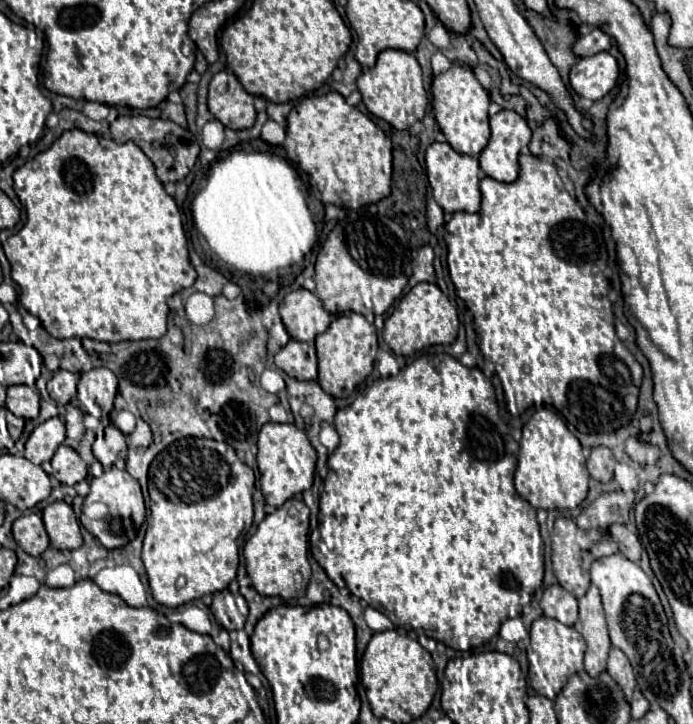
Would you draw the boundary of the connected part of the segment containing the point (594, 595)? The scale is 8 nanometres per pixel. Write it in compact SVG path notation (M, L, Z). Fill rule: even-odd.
M595 585L587 589L587 593L579 599L579 619L573 625L585 639L585 671L595 677L607 667L607 653L611 647L605 613L601 607L601 595Z

